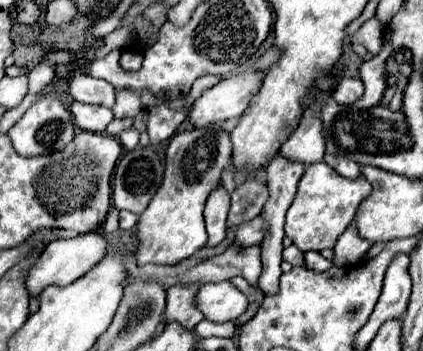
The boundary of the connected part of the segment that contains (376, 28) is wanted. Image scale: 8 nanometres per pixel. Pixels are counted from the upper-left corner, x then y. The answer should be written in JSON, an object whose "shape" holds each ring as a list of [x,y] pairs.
{"shape":[[[370,18],[368,22],[362,24],[362,28],[356,34],[350,36],[350,40],[364,44],[376,56],[382,48],[382,42],[384,42],[384,26],[376,18]]]}

